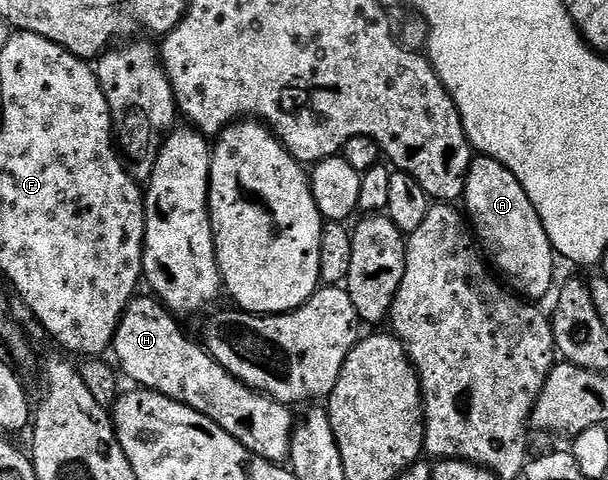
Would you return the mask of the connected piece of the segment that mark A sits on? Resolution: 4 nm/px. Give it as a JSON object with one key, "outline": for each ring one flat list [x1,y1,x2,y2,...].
{"outline":[[486,155,471,158,466,174,465,203,464,211,473,234,496,271,498,266,497,274,527,301,539,301,550,290,551,294,556,287,556,252,532,201,528,201,528,193,524,193,512,172,500,161]]}

